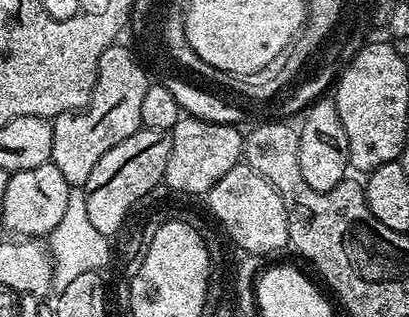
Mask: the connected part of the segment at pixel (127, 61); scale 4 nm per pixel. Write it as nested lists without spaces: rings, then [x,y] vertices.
[[[115,42],[104,50],[104,54],[100,54],[96,86],[85,108],[53,117],[50,163],[60,170],[60,174],[64,174],[64,182],[68,182],[71,188],[85,189],[96,162],[100,162],[112,146],[120,146],[124,138],[132,138],[132,134],[142,127],[140,106],[147,86],[148,73],[135,49],[133,52],[122,42]]]

